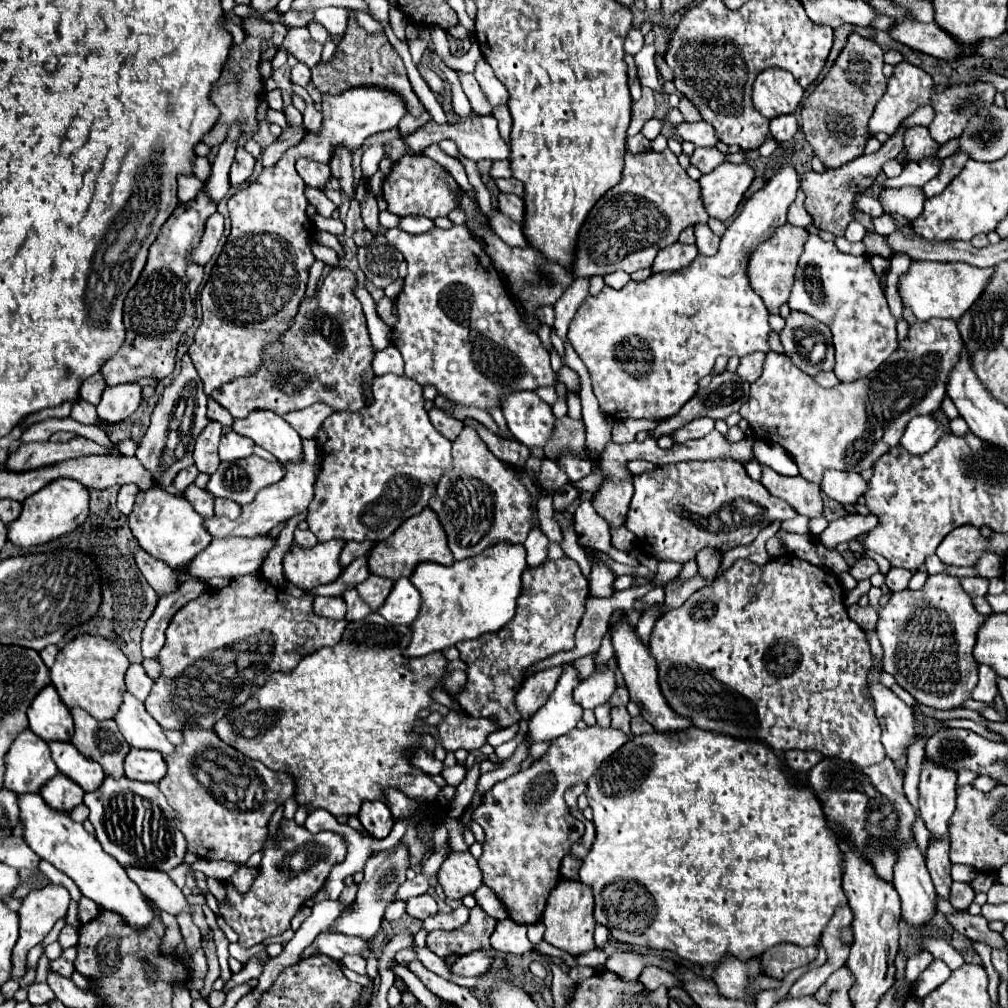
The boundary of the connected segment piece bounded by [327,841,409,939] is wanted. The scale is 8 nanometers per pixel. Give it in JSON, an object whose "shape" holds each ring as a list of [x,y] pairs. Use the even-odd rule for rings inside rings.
{"shape":[[[401,841],[387,851],[379,851],[375,855],[371,855],[367,859],[367,865],[363,871],[365,877],[357,885],[359,887],[357,897],[355,897],[351,909],[343,911],[327,931],[335,931],[335,933],[343,933],[343,935],[357,935],[361,939],[371,939],[381,927],[387,905],[391,905],[391,901],[395,899],[395,891],[405,881],[407,869],[409,869],[409,851],[407,851],[407,847],[403,847]]]}

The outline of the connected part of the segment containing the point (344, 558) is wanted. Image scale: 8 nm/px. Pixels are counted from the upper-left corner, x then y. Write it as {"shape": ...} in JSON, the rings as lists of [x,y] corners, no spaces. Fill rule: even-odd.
{"shape":[[[351,541],[351,543],[345,543],[343,553],[341,553],[341,557],[339,557],[341,565],[343,565],[343,567],[347,567],[353,559],[367,555],[367,553],[371,551],[371,547],[373,547],[373,543],[371,543],[371,541],[363,541],[363,543],[359,543],[359,541]]]}

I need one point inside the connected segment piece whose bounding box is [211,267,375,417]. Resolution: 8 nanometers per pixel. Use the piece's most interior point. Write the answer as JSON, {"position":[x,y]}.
{"position":[325,357]}

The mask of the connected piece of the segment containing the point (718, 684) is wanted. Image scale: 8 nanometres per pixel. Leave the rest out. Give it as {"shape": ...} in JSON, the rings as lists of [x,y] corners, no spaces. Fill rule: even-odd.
{"shape":[[[793,555],[777,557],[769,561],[767,565],[759,567],[747,559],[735,561],[723,575],[715,579],[711,587],[703,587],[695,591],[681,607],[667,611],[661,615],[651,631],[649,639],[649,651],[657,661],[659,667],[659,687],[663,697],[667,699],[669,707],[689,719],[695,727],[715,731],[721,735],[729,735],[735,739],[747,739],[747,741],[763,741],[769,747],[775,747],[775,751],[787,751],[787,749],[805,749],[805,751],[819,751],[827,757],[839,757],[843,761],[853,761],[857,765],[875,765],[883,761],[887,755],[883,751],[881,743],[881,731],[879,723],[875,719],[875,711],[871,707],[871,701],[867,699],[867,673],[871,669],[871,653],[869,643],[865,637],[865,631],[849,619],[847,607],[843,601],[843,587],[835,575],[829,571],[823,571],[803,559],[797,559]],[[755,585],[757,595],[751,599],[747,595],[747,589]]]}

